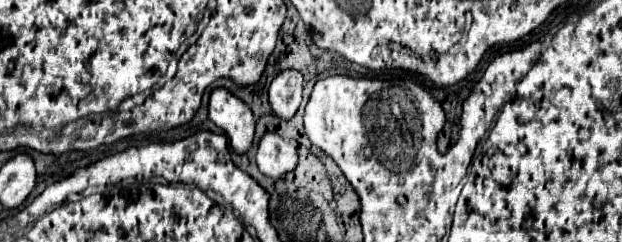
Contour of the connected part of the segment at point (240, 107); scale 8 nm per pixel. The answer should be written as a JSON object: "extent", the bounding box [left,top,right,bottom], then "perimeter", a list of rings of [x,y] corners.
{"extent":[210,87,256,153],"perimeter":[[[218,87],[210,95],[210,119],[226,131],[226,137],[236,153],[246,153],[252,145],[256,119],[252,109],[234,93]]]}

